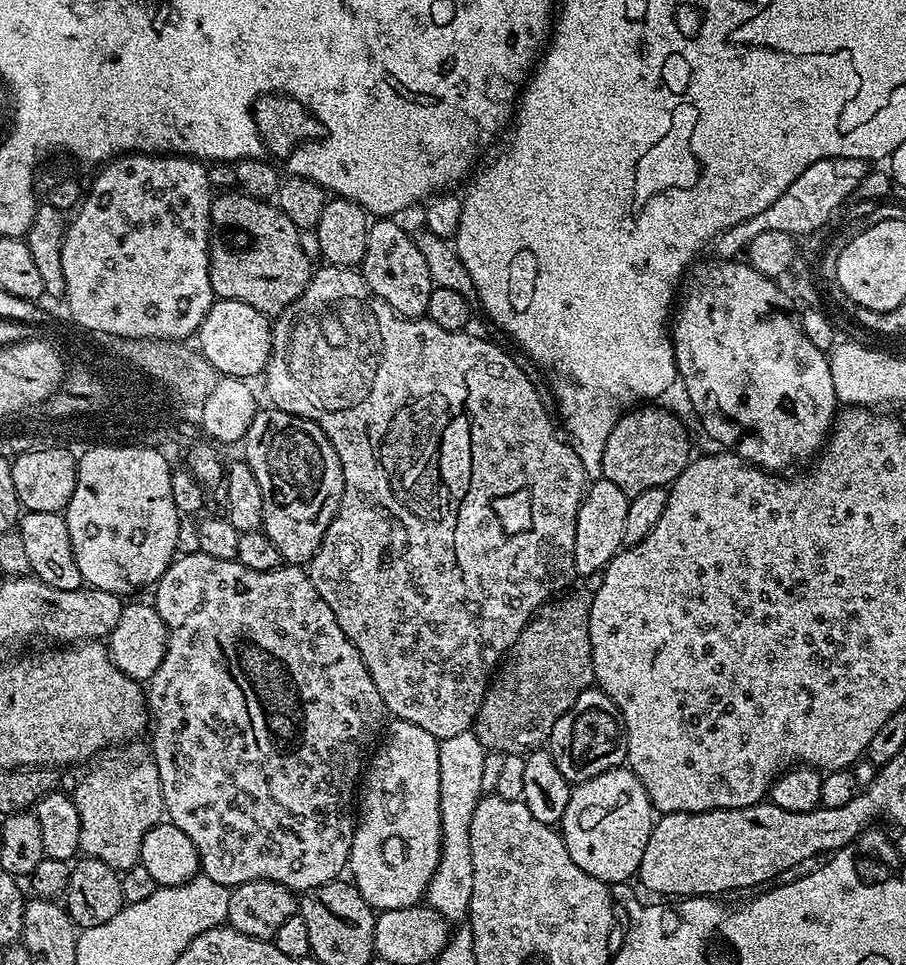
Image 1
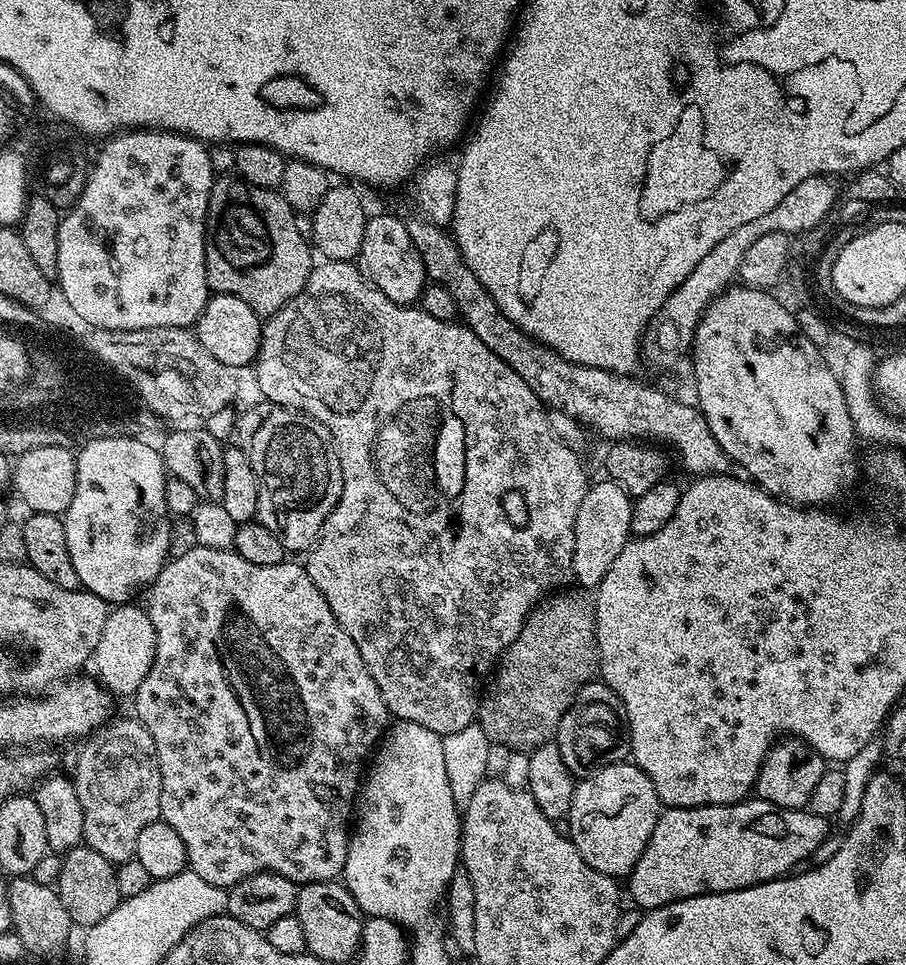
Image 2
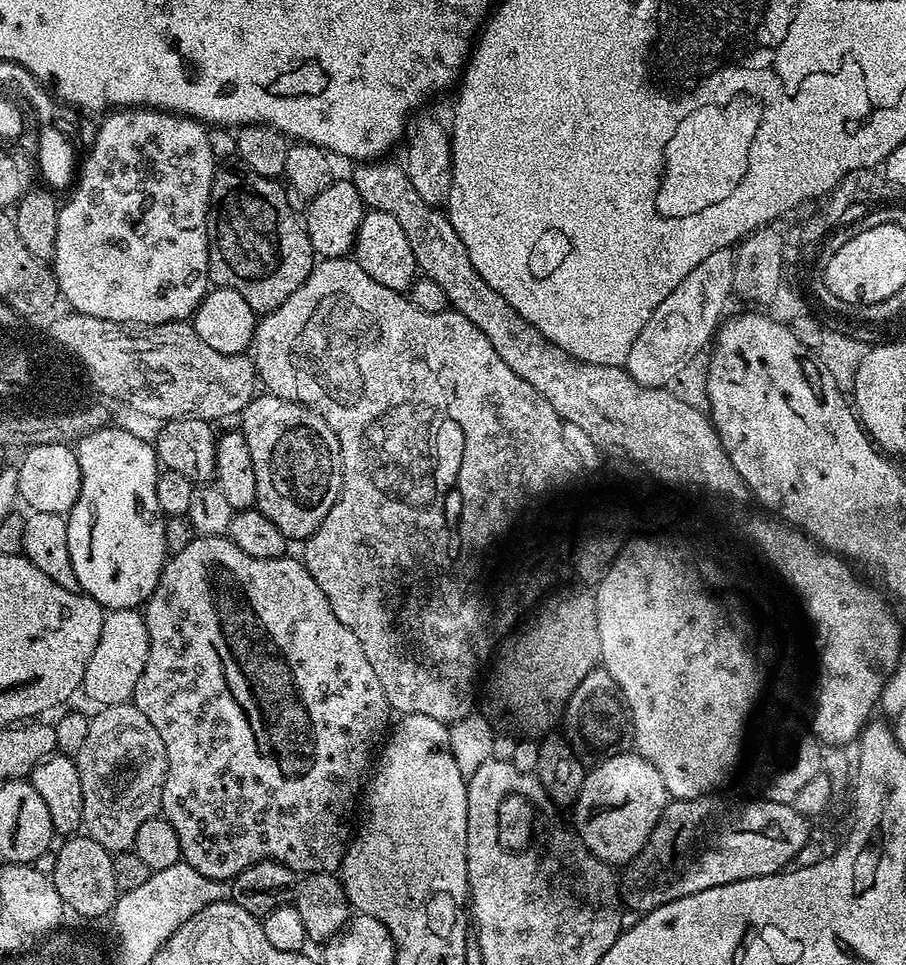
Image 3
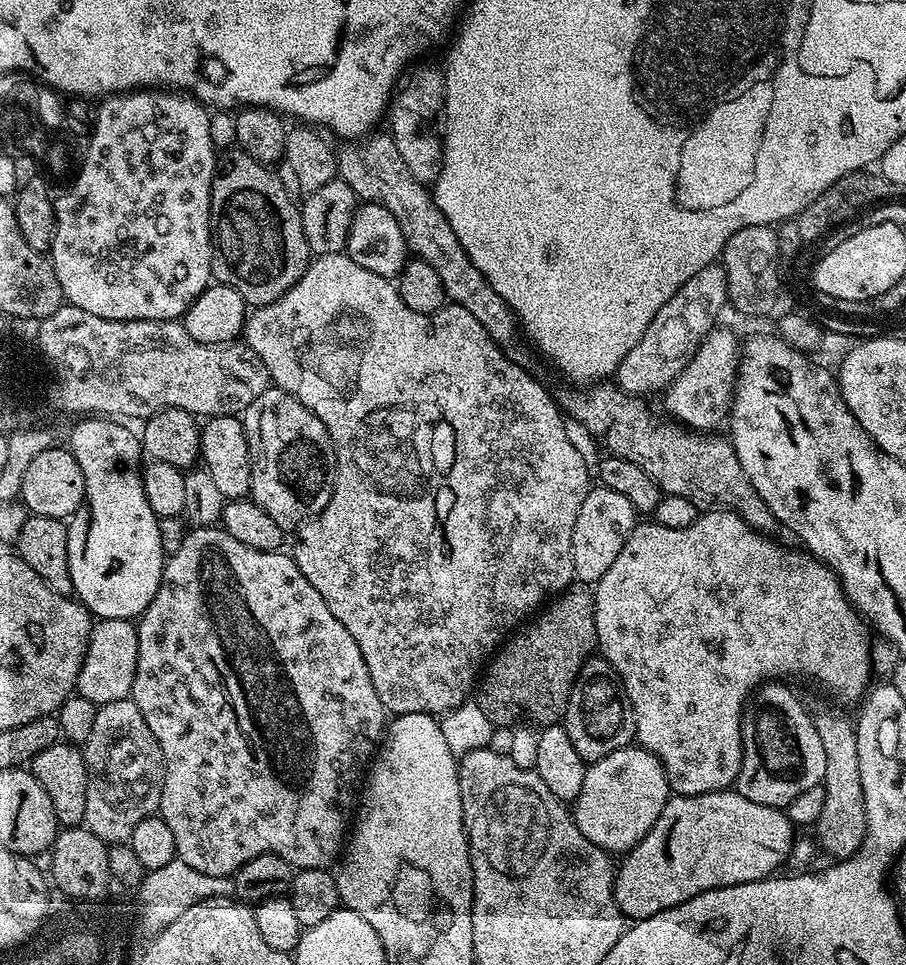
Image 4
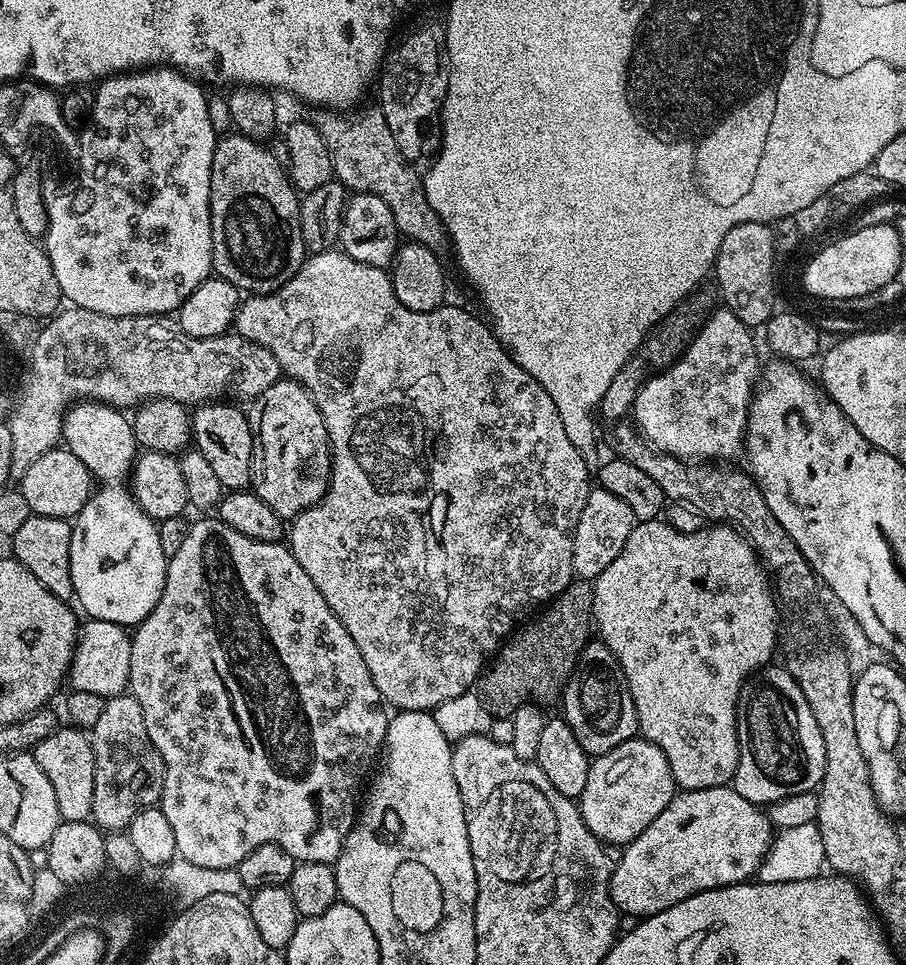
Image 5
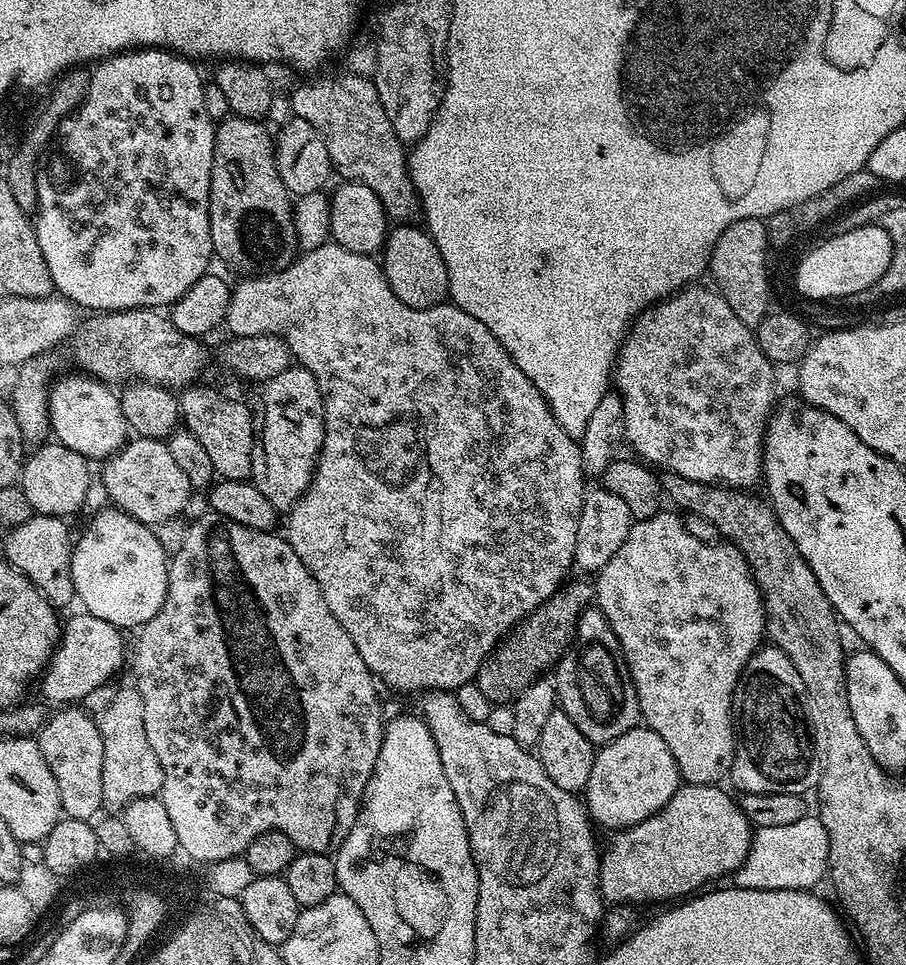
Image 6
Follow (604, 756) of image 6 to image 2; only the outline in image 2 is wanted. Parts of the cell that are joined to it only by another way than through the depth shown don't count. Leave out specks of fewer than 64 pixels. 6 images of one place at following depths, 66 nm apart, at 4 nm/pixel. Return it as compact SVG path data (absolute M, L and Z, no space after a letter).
M636 763L611 764L592 776L583 777L577 783L566 817L566 832L578 854L582 854L582 858L586 858L586 862L590 862L594 870L613 878L624 878L636 865L638 858L642 858L642 850L646 850L646 842L650 842L650 834L658 822L661 811L662 805L654 790L654 782L646 778L646 774Z

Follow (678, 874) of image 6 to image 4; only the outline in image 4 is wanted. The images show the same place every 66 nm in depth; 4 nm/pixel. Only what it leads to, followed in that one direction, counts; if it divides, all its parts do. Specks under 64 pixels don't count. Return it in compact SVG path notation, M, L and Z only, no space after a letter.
M734 790L707 792L701 796L669 795L666 806L662 810L662 814L658 814L658 822L654 822L654 826L642 838L642 842L634 845L631 852L627 853L627 855L621 859L624 861L618 864L618 871L615 873L614 883L616 886L616 901L620 907L620 911L624 913L629 921L645 920L654 914L658 914L662 910L670 910L674 906L678 906L682 902L694 898L699 892L708 892L712 888L725 888L731 884L745 884L746 882L754 882L755 880L765 880L779 869L776 867L778 867L784 859L787 861L789 857L791 857L794 843L792 831L794 831L794 825L792 821L788 819L787 811L779 808L771 808L770 806L762 806L758 802L750 802L750 798L742 798L742 794L738 794Z

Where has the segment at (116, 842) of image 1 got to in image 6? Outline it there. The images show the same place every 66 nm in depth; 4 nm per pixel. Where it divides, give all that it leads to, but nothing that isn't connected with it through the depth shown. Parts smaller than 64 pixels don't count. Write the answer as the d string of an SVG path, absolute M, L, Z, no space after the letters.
M135 686L121 687L114 700L98 716L102 734L102 798L104 808L123 810L130 802L143 796L156 796L164 785L162 766L158 754L146 738L146 718L142 706L142 694Z

